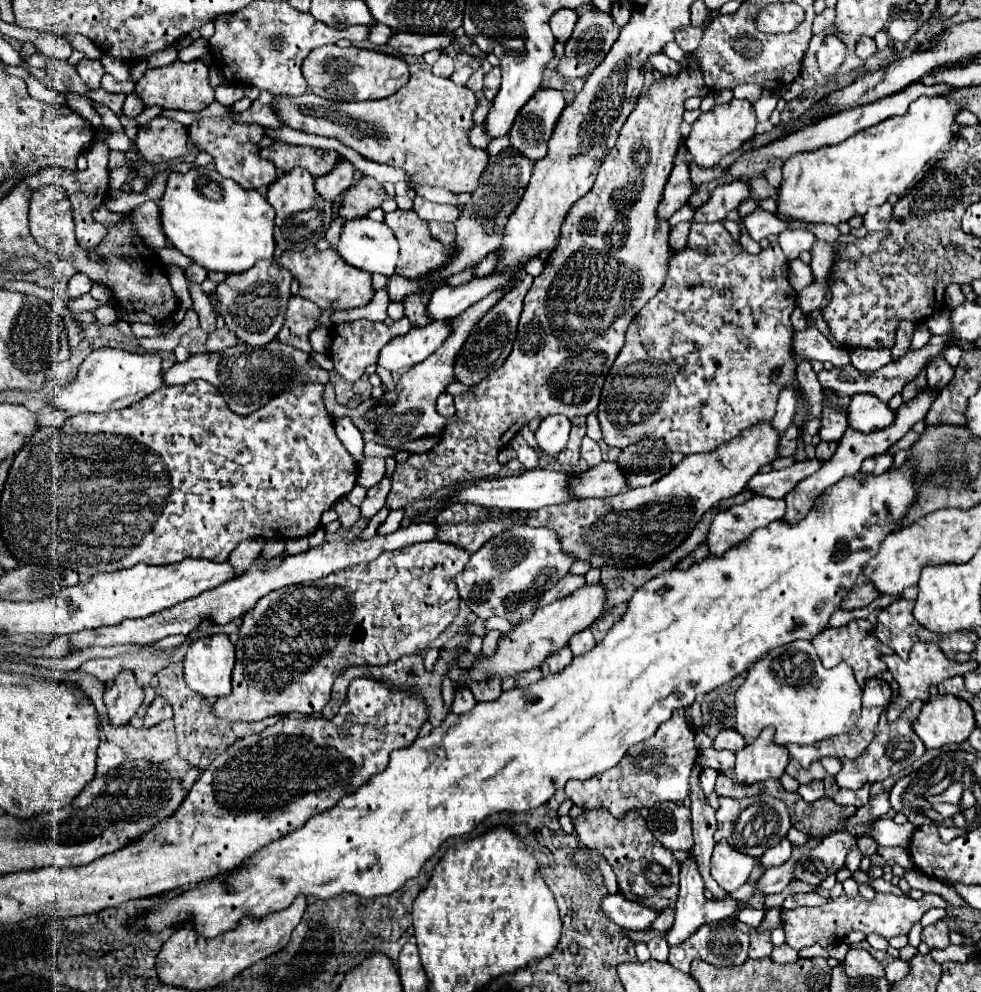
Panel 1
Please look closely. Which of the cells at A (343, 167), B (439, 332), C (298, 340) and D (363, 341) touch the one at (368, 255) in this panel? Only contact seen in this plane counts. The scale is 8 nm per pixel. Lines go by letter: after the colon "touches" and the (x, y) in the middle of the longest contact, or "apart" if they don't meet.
A: apart
B: apart
C: apart
D: apart

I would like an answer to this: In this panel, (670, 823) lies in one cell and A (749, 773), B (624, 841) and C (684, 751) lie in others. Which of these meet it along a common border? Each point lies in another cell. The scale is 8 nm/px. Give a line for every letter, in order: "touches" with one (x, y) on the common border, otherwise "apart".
A: apart
B: touches (656, 837)
C: touches (663, 801)

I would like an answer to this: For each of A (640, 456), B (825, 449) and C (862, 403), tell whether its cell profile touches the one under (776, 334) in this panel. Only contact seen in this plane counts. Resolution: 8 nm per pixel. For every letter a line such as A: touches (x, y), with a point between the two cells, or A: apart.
A: touches (648, 440)
B: apart
C: apart

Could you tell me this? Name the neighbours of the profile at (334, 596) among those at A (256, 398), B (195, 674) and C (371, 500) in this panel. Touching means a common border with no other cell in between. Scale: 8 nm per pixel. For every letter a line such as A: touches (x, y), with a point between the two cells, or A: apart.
A: apart
B: touches (231, 676)
C: apart

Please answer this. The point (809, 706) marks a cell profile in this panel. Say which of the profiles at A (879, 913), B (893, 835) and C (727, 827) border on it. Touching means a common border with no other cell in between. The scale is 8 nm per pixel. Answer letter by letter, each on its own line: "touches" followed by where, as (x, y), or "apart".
A: apart
B: apart
C: apart

